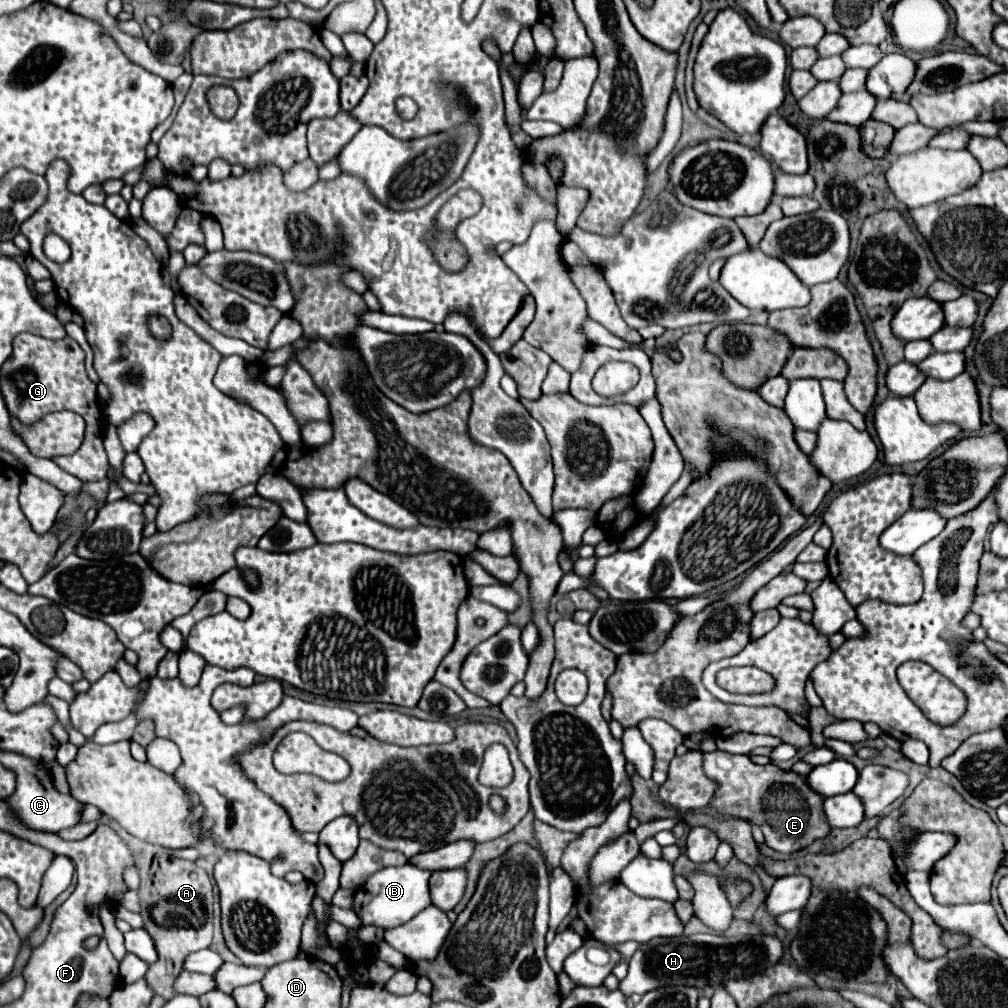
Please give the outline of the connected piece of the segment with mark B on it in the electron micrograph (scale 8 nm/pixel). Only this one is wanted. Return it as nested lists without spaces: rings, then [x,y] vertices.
[[[413,864],[397,866],[397,868],[383,868],[371,876],[355,894],[353,910],[363,920],[363,924],[375,924],[383,928],[395,928],[417,916],[423,908],[431,906],[431,892],[429,892],[429,878],[431,872],[417,868]]]

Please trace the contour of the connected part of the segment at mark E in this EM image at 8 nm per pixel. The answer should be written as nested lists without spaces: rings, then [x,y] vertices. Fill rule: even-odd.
[[[721,750],[703,754],[703,770],[707,778],[717,782],[717,790],[709,806],[721,814],[759,826],[765,836],[765,844],[775,852],[793,854],[829,836],[831,826],[823,812],[825,796],[811,790],[807,776],[799,776],[791,770],[783,772],[777,766],[763,768],[753,764],[749,756],[733,756]]]

